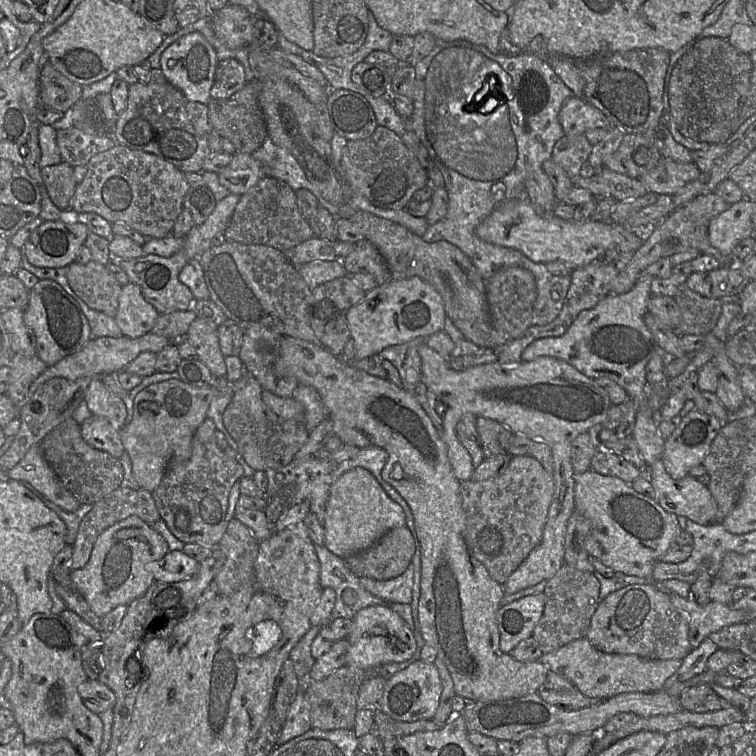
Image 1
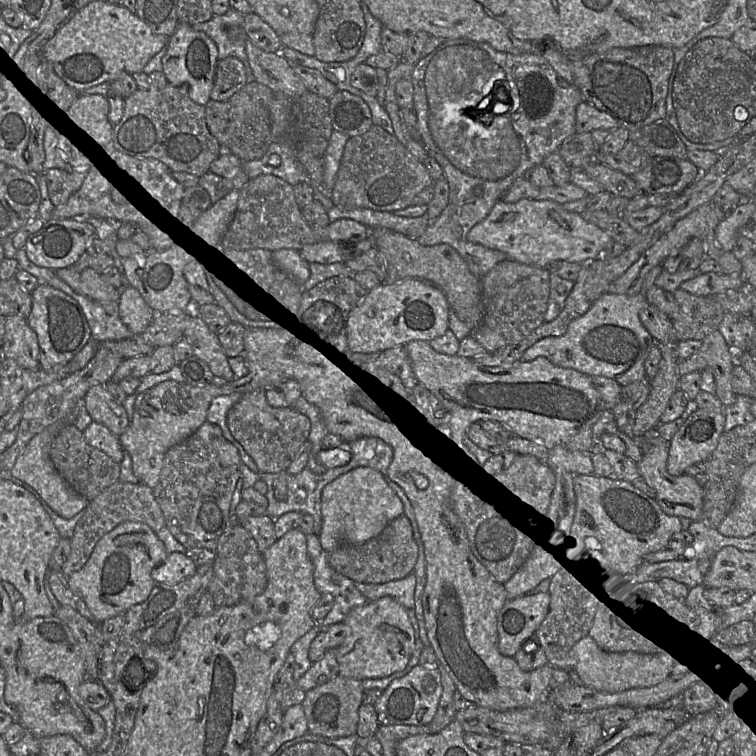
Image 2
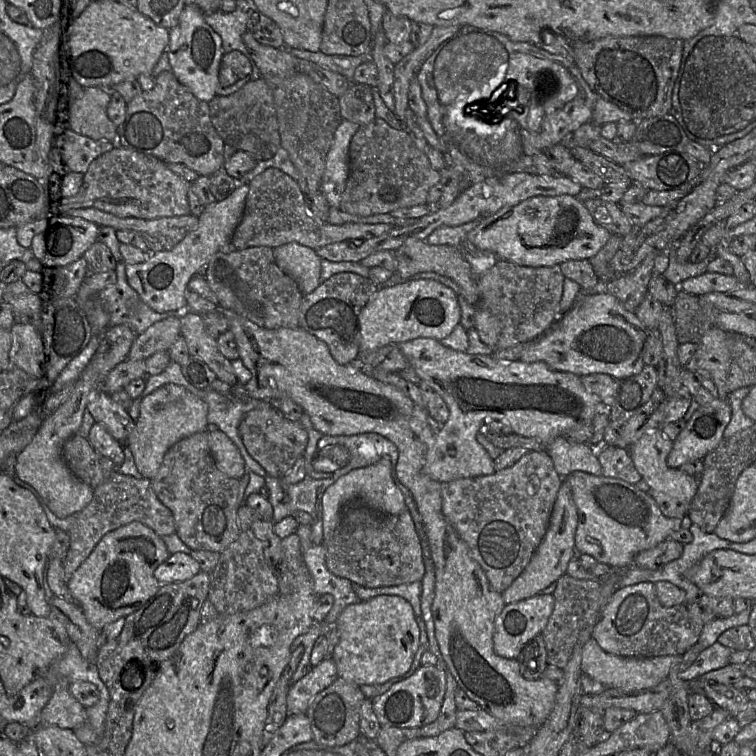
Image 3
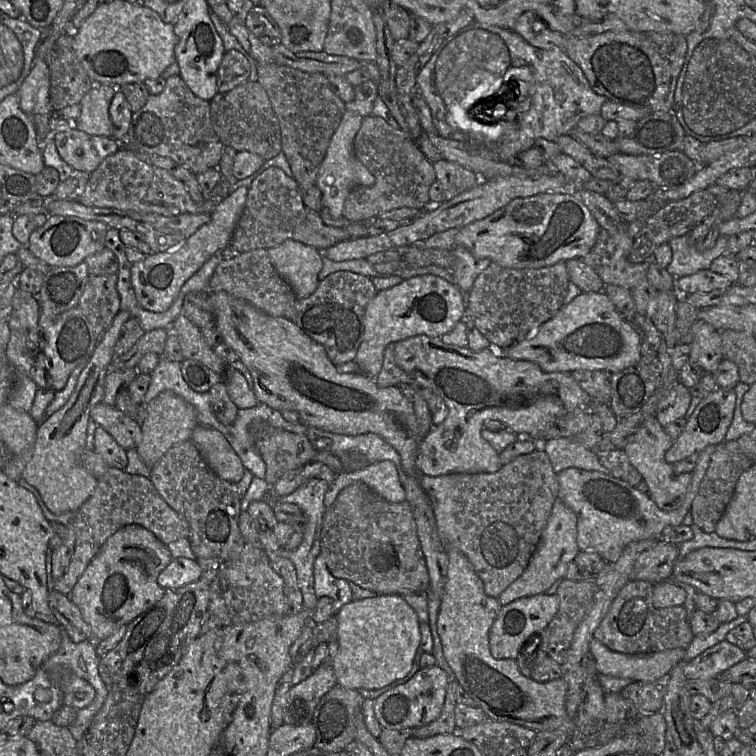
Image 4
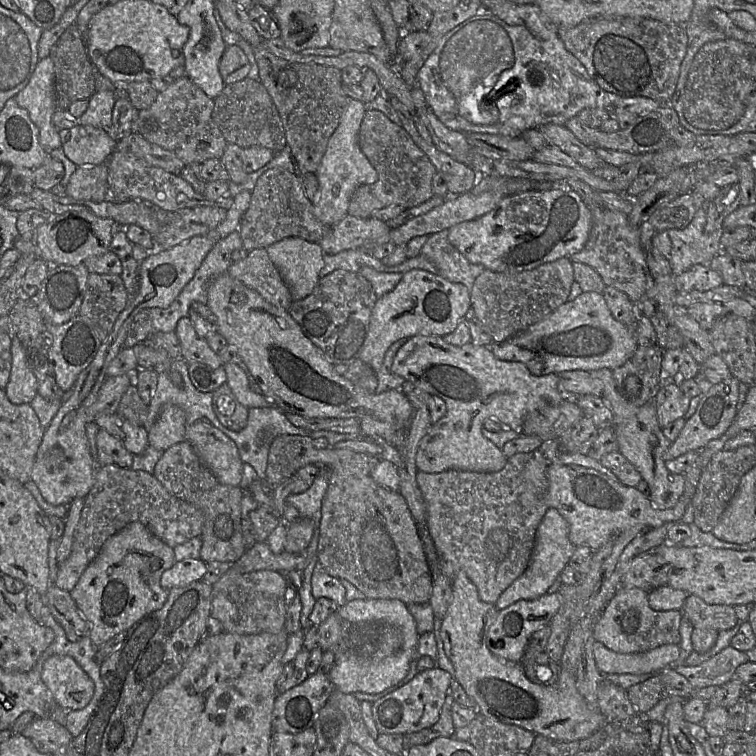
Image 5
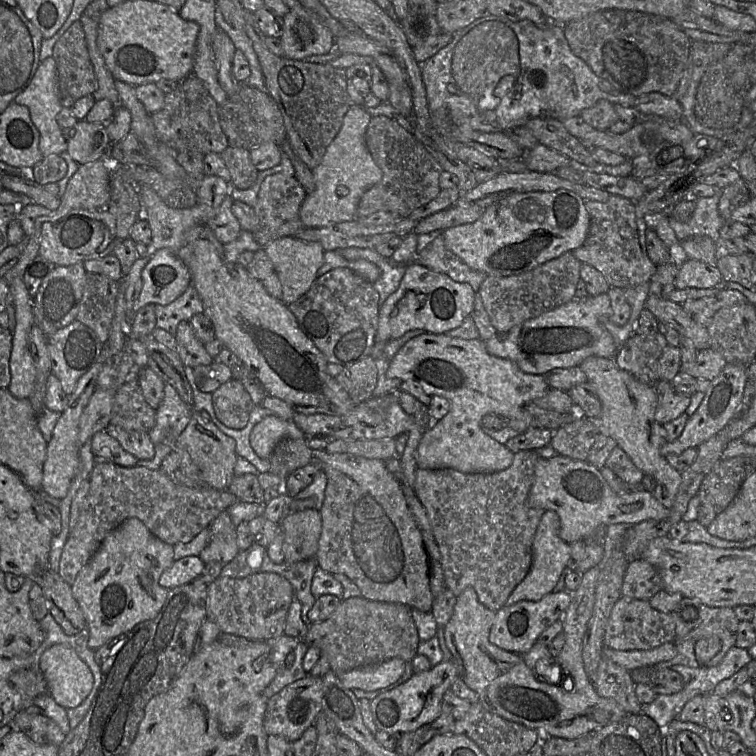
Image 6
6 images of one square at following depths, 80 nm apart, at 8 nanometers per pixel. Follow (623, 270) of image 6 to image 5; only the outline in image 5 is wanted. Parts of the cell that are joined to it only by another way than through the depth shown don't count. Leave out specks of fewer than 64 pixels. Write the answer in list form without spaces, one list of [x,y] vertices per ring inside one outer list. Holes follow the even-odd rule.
[[[591,209],[592,226],[584,247],[571,255],[572,262],[591,266],[601,276],[605,286],[612,286],[628,295],[633,303],[639,303],[650,287],[653,277],[646,261],[646,253],[640,243],[640,229],[630,224],[628,215],[608,209]]]

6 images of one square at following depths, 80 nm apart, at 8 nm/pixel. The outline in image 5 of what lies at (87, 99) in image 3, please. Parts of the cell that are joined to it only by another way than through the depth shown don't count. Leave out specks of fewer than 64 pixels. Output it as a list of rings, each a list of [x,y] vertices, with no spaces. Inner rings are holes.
[[[96,91],[88,100],[86,111],[76,121],[107,130],[112,121],[112,112],[117,99],[116,91]]]

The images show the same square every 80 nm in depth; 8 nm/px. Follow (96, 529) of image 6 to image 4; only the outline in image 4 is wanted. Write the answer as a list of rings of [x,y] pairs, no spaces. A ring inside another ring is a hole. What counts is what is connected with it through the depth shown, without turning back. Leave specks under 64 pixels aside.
[[[109,467],[97,481],[93,494],[76,512],[74,553],[65,573],[54,582],[53,590],[69,595],[105,541],[128,524],[141,525],[165,545],[189,536],[187,520],[167,504],[149,477],[129,474],[124,470]]]

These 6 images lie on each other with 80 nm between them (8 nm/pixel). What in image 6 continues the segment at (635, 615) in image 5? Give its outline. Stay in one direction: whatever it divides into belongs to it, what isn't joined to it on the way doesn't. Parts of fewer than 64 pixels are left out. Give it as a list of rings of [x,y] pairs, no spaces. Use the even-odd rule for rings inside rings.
[[[622,596],[614,605],[604,635],[604,646],[614,650],[650,650],[675,641],[675,621],[672,613],[660,612],[647,600]]]

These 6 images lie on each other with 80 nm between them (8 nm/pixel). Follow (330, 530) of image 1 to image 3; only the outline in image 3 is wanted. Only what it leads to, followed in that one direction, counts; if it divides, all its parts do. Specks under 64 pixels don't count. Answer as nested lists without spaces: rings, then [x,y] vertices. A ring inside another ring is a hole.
[[[381,459],[378,463],[361,467],[341,476],[324,492],[323,507],[323,541],[329,541],[338,526],[344,506],[353,501],[363,502],[373,511],[381,515],[397,515],[405,510],[405,498],[392,478],[391,461]]]

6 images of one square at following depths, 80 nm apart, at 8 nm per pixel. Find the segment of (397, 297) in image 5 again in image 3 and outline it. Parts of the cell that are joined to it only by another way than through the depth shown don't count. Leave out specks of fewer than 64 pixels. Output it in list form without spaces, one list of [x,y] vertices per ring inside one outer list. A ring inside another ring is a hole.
[[[405,280],[392,287],[378,288],[359,313],[359,351],[372,351],[415,338],[441,340],[451,334],[460,316],[456,292],[435,280]]]

